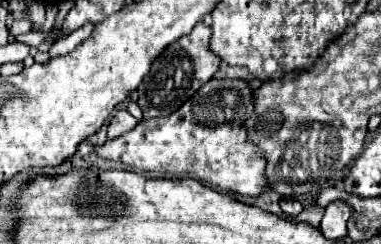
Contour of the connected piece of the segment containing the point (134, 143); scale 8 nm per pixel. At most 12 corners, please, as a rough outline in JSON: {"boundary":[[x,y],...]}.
{"boundary":[[209,80],[165,118],[95,146],[157,176],[259,196],[251,90]]}

